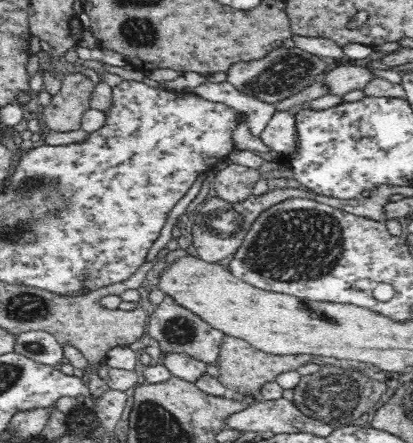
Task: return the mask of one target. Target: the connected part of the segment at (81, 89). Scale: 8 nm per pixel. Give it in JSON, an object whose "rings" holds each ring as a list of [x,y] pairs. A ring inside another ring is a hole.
{"rings":[[[73,72],[61,78],[61,88],[51,95],[50,102],[42,110],[42,118],[50,131],[68,132],[80,129],[82,113],[89,109],[89,96],[95,84],[81,72]]]}

